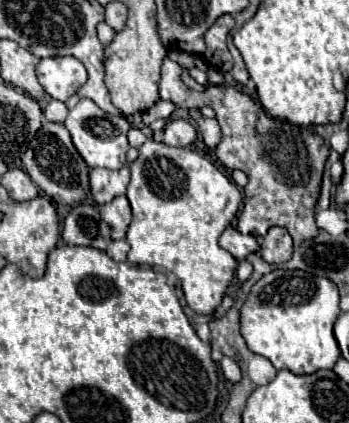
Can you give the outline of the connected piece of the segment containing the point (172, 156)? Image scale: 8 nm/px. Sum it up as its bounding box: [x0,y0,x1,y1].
[126,140,242,314]

